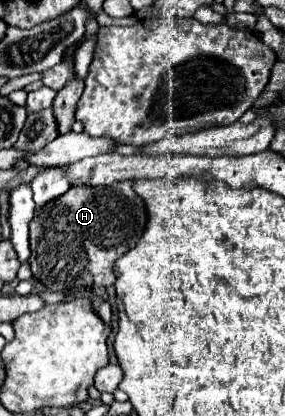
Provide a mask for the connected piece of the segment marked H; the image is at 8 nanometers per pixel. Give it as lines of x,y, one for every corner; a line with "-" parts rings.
133,181
113,187
71,187
63,197
35,209
29,223
29,267
49,291
69,287
109,287
115,283
115,261
131,251
147,227
147,209
133,191

